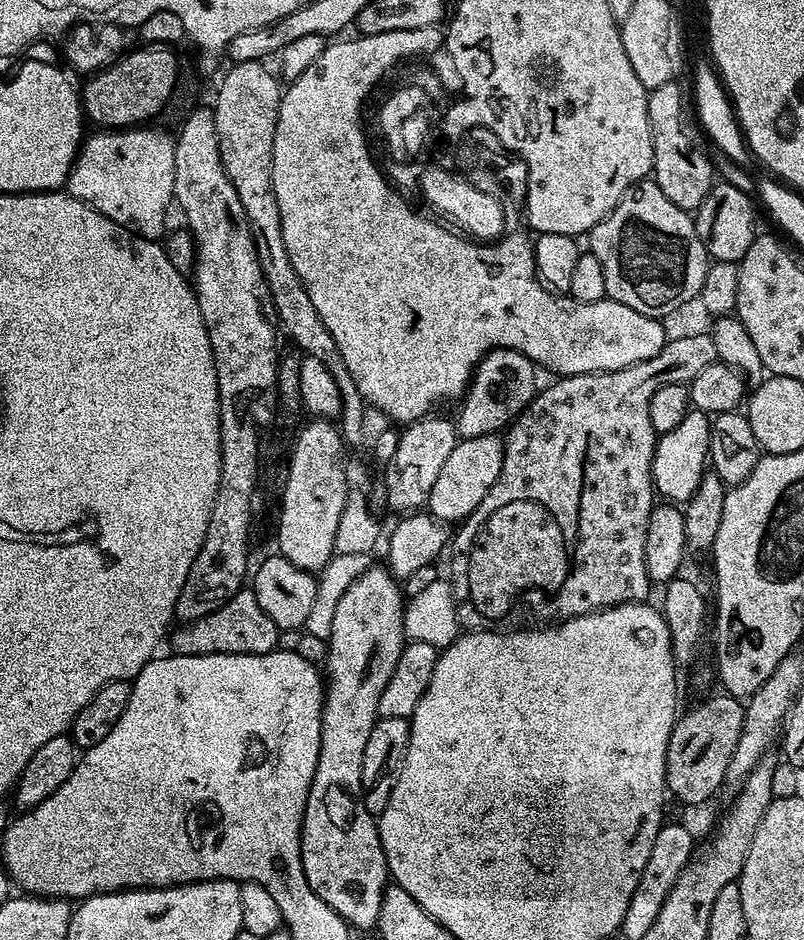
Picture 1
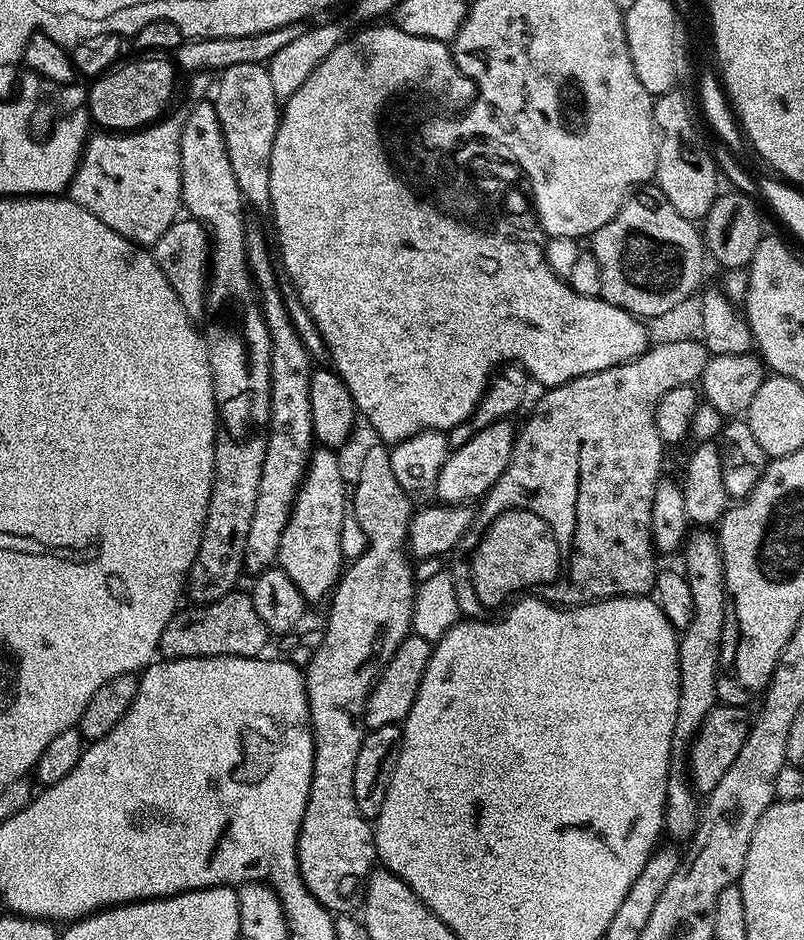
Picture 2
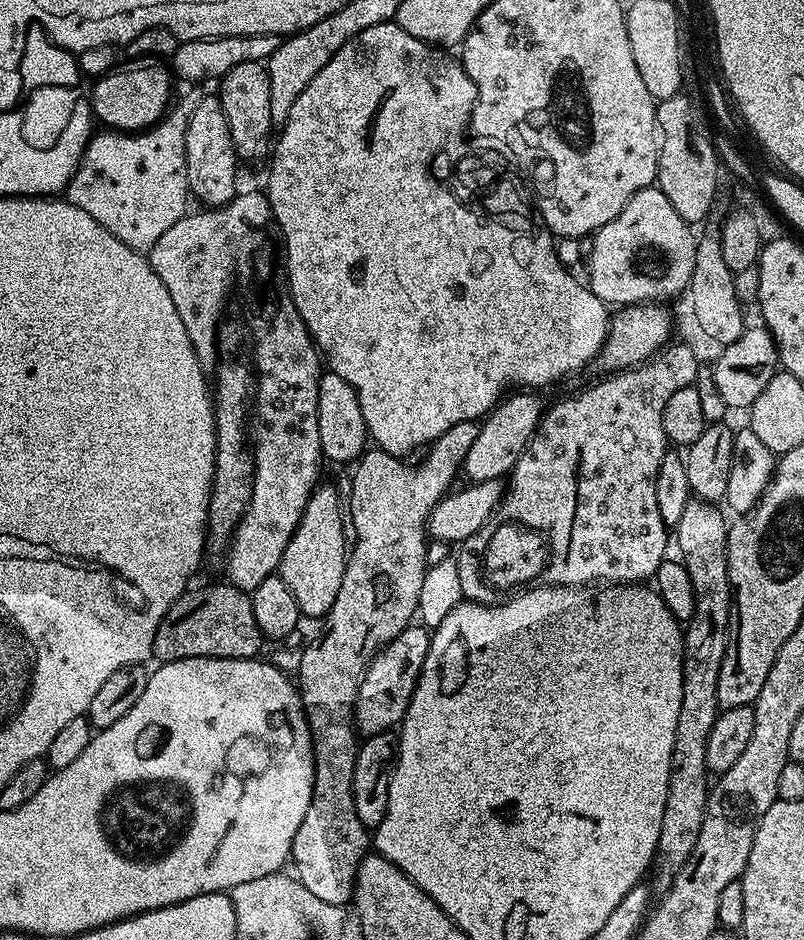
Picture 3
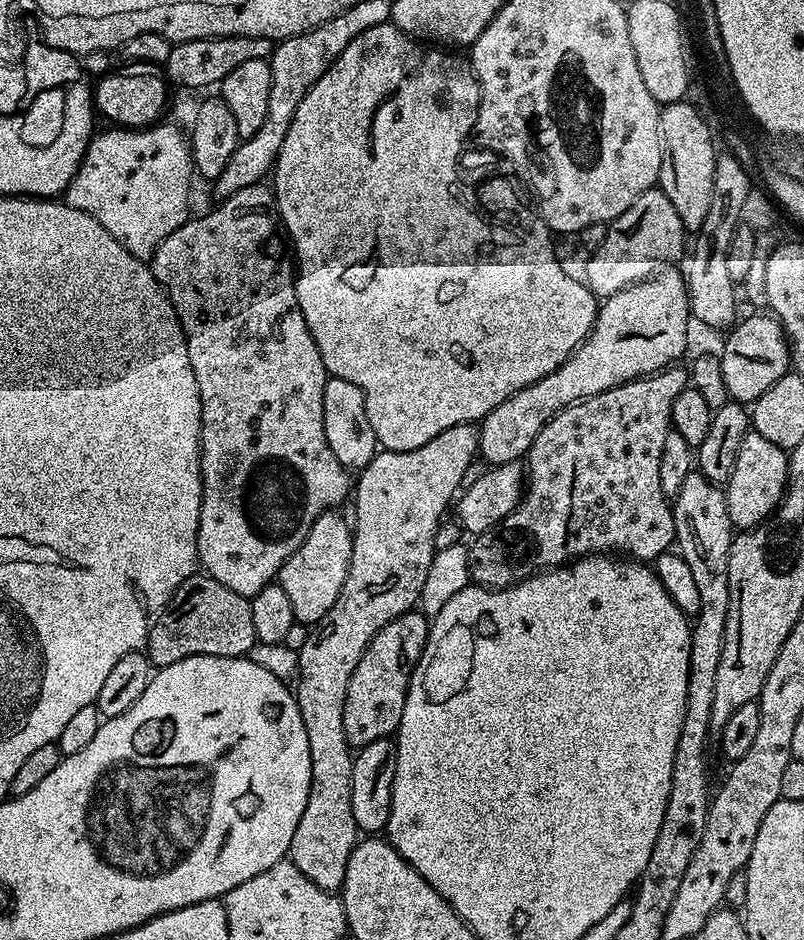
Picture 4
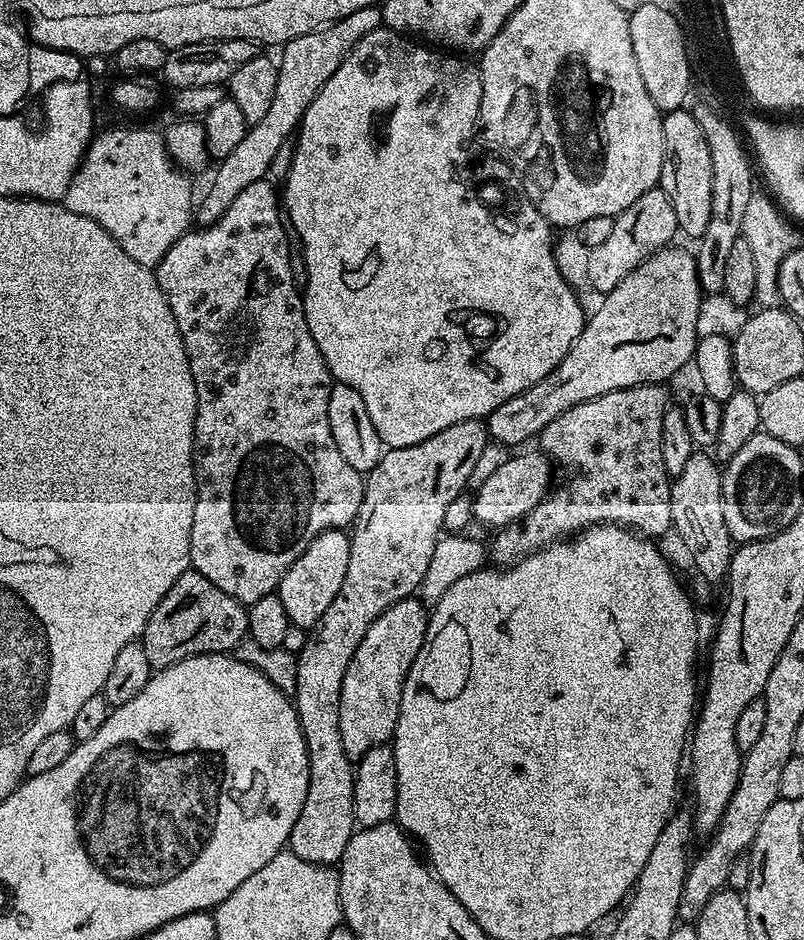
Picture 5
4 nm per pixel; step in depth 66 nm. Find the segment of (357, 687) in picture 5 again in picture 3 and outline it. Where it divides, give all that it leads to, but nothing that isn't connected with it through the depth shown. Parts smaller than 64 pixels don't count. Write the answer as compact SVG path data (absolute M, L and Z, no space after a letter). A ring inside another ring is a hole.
M413 622L402 630L402 634L384 645L369 662L356 695L354 727L361 737L391 732L403 720L414 694L414 686L426 662L431 641L429 629Z

